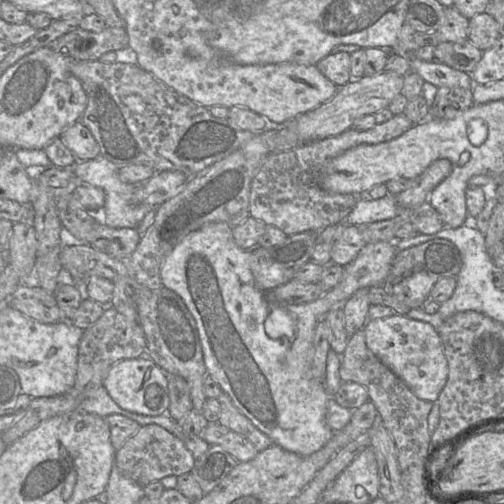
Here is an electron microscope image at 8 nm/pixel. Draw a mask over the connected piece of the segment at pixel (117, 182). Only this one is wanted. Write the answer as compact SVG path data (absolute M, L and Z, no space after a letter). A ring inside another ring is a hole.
M98 155L95 159L75 164L73 173L74 177L101 188L105 192L106 200L103 206L103 215L98 216L98 223L105 224L111 228L135 228L140 237L142 237L153 224L157 208L149 205L131 204L131 198L137 185L122 182L118 176L119 168L116 164Z

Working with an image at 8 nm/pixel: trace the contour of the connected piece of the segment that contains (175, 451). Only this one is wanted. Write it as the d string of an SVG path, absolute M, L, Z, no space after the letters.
M157 424L141 426L115 454L115 465L120 473L142 487L167 476L181 476L194 468L196 459L184 442Z

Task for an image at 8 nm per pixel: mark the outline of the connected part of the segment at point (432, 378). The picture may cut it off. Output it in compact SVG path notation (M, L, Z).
M406 315L368 320L363 328L368 349L419 398L435 402L446 384L448 363L437 330Z

